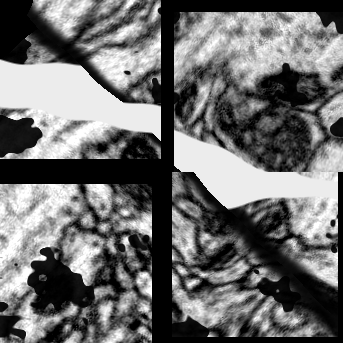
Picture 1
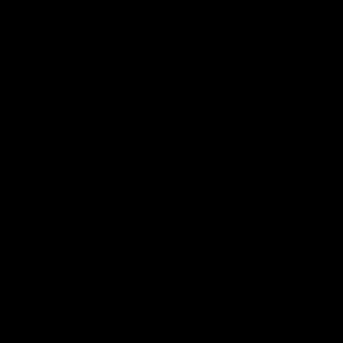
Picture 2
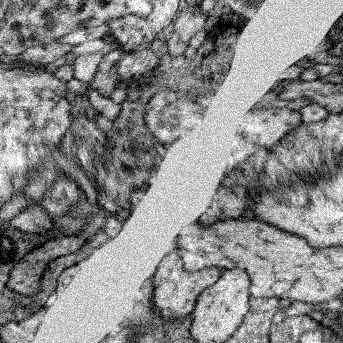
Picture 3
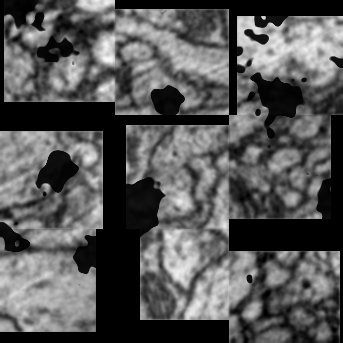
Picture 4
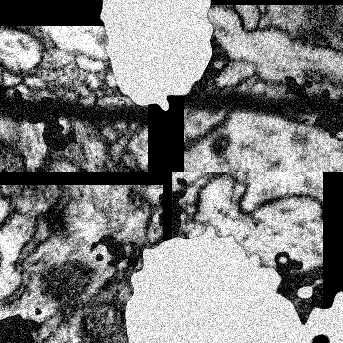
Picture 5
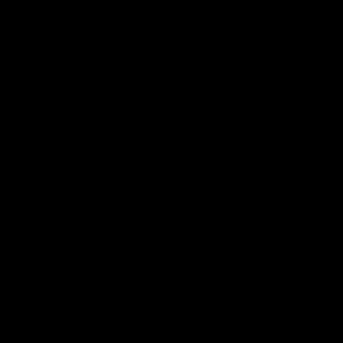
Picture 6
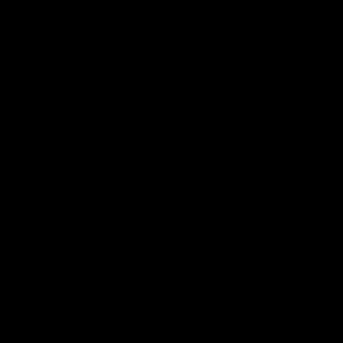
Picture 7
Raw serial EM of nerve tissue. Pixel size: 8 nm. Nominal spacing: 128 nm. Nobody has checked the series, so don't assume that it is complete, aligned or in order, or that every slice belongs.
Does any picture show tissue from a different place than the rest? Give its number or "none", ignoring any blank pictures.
1

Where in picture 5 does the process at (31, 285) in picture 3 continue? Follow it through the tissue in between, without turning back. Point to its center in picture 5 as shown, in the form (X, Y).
(99, 212)

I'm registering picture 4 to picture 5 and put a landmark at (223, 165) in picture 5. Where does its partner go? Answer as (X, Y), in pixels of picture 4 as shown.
(105, 47)

